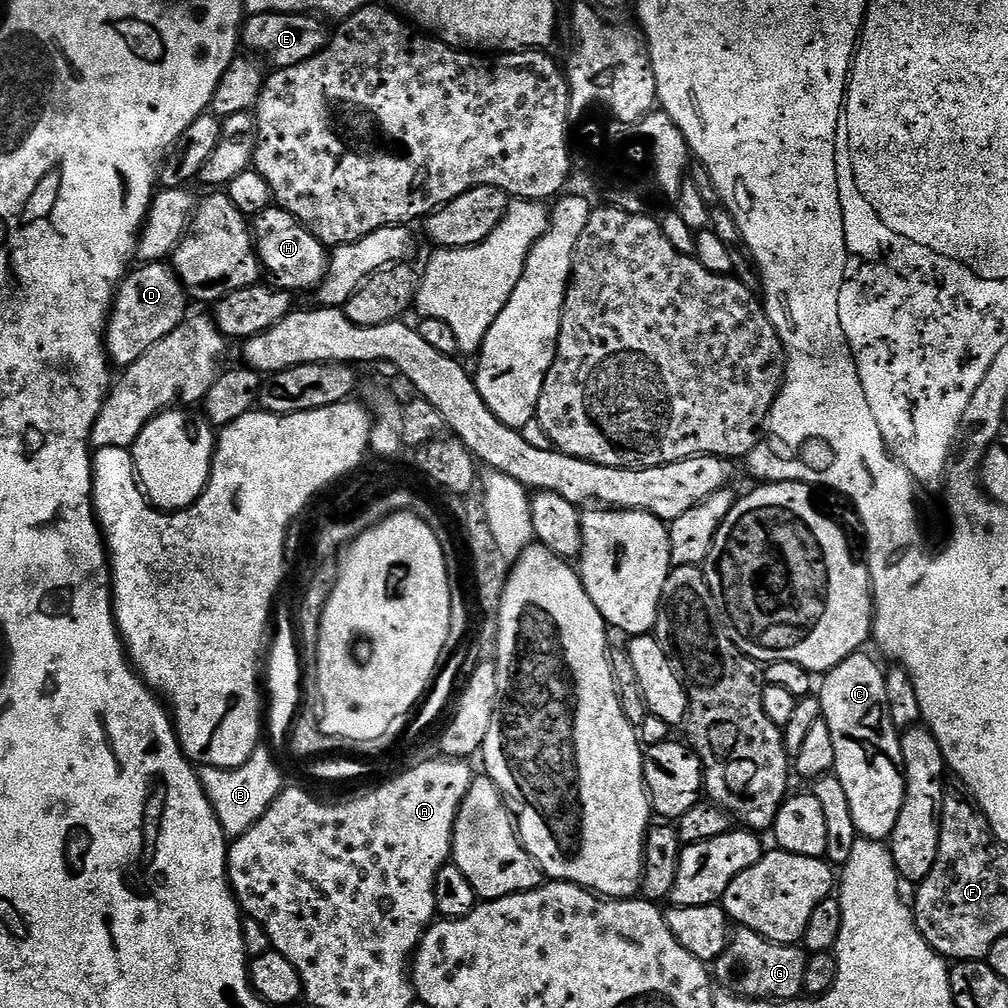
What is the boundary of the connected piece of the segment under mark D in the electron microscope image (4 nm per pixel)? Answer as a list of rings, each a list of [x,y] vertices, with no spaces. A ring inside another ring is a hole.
[[[164,262],[141,263],[139,267],[133,267],[121,280],[108,317],[106,347],[111,363],[121,369],[141,360],[146,350],[162,342],[190,312],[190,297],[175,268]]]

